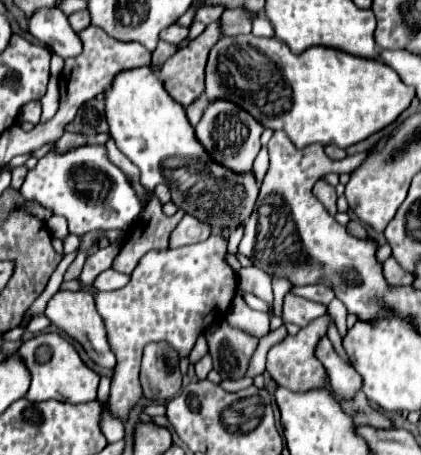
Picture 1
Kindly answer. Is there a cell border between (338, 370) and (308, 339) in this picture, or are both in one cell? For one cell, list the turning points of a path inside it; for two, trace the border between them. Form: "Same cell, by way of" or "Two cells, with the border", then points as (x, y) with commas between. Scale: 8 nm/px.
Two cells, with the border (327, 337), (320, 342), (316, 354), (328, 371), (329, 383)

